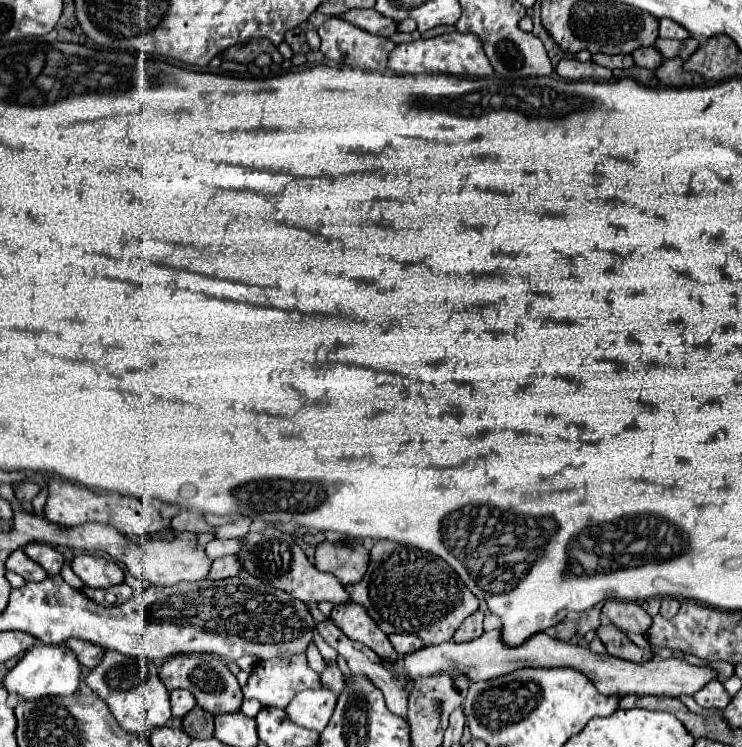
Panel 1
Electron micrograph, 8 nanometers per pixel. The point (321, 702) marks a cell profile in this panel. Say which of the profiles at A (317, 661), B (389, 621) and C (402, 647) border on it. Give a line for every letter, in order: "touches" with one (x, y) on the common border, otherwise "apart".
A: apart
B: apart
C: apart

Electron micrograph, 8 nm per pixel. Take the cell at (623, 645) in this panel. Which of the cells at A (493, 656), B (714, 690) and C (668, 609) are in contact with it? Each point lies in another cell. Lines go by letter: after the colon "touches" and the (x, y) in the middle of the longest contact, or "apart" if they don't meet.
A: touches (626, 659)
B: apart
C: apart

